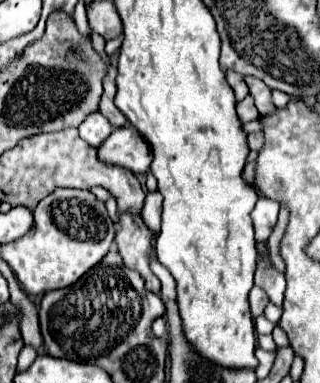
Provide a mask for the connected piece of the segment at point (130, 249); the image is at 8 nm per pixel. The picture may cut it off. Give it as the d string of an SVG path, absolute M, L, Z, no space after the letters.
M120 214L120 232L116 234L116 244L124 260L124 266L136 270L144 278L146 290L160 294L160 280L152 274L148 266L150 242L152 242L152 234L140 216Z

